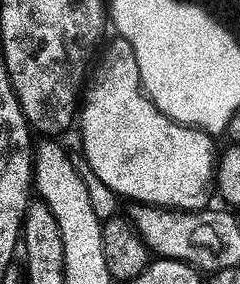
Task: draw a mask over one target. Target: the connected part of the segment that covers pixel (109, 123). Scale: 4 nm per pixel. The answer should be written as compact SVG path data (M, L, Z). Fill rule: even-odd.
M134 52L117 53L107 76L111 79L107 88L116 92L116 104L84 103L77 120L78 127L83 127L83 152L96 178L109 191L136 200L140 206L166 206L186 213L206 209L207 195L217 180L214 139L168 118L147 99L142 87L135 86L131 100L126 96L131 84L140 83Z

